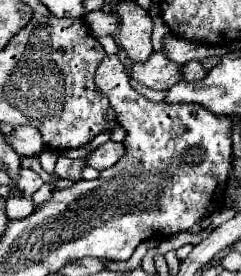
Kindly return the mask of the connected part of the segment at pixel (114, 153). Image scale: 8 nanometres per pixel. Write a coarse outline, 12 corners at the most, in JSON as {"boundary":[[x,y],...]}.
{"boundary":[[116,141],[102,143],[82,157],[88,167],[112,167],[126,147]]}

